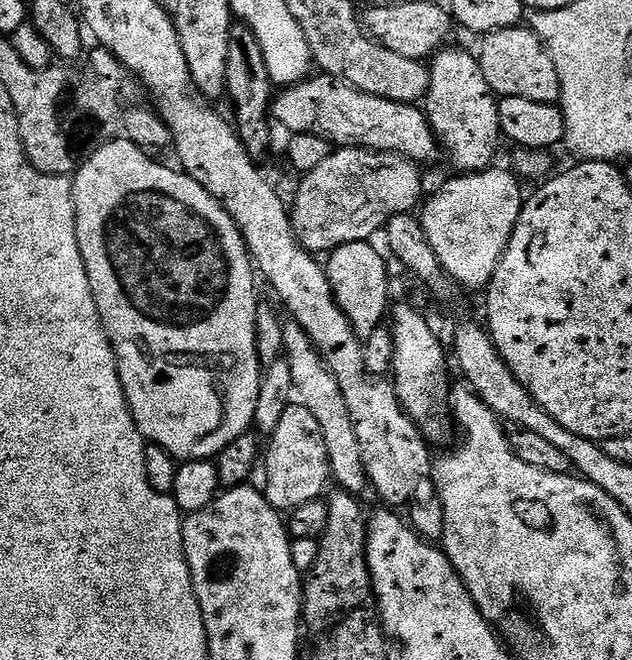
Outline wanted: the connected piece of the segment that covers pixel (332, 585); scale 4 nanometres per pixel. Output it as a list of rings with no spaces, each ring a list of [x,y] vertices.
[[[336,490],[332,497],[327,497],[328,517],[326,518],[326,530],[320,535],[316,552],[316,561],[312,564],[312,573],[307,573],[301,587],[302,618],[305,625],[314,630],[327,629],[333,623],[332,618],[357,611],[356,600],[371,599],[371,576],[368,570],[368,557],[364,554],[364,547],[368,545],[368,529],[366,527],[366,512],[360,509],[360,504],[351,492]]]

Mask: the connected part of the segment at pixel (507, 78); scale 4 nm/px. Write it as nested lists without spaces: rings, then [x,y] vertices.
[[[531,27],[503,28],[487,33],[481,40],[484,41],[480,44],[478,59],[482,74],[486,74],[486,82],[497,97],[530,98],[530,102],[559,105],[558,66],[554,66],[554,58]]]

